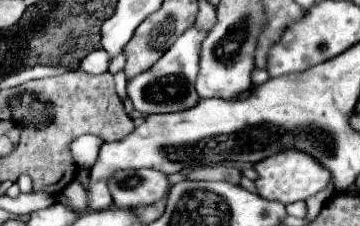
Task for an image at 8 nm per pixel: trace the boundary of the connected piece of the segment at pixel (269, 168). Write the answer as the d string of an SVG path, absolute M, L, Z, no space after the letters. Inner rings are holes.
M284 151L284 153L272 155L272 157L256 163L254 169L260 175L260 179L256 179L258 195L262 195L264 199L280 201L284 205L294 203L294 201L306 201L308 197L322 191L328 185L328 181L332 179L330 171L326 171L314 157L304 155L302 151Z

